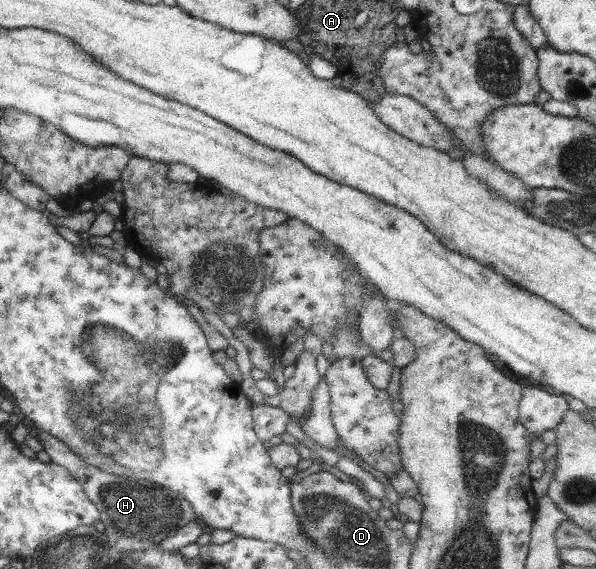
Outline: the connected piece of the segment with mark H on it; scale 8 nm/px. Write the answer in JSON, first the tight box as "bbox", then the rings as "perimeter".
{"bbox":[27,423,195,553],"perimeter":[[[27,423],[29,436],[40,441],[42,450],[50,457],[50,462],[65,467],[79,483],[90,502],[100,511],[99,521],[105,526],[103,533],[113,553],[136,551],[158,545],[162,539],[172,536],[187,522],[195,521],[190,504],[175,492],[148,480],[128,480],[128,477],[102,472],[95,466],[79,460],[64,444],[50,433]]]}

